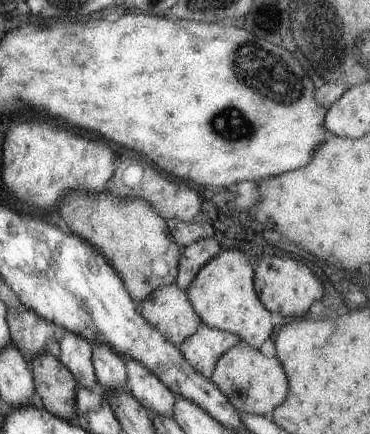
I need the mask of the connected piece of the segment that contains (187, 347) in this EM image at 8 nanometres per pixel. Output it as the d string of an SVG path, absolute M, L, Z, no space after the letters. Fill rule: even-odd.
M201 324L195 334L188 336L177 347L181 356L191 365L191 368L209 379L219 357L240 340L234 334Z

